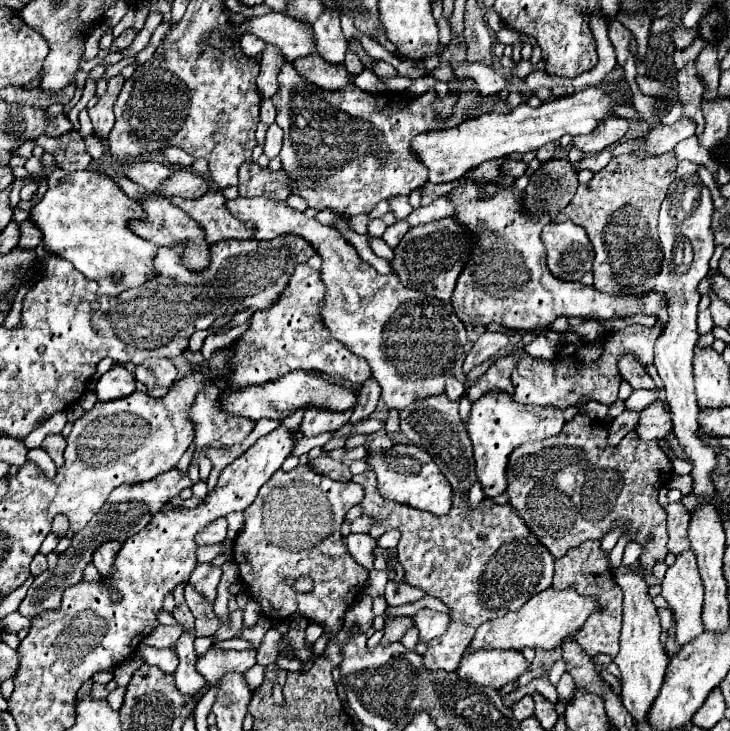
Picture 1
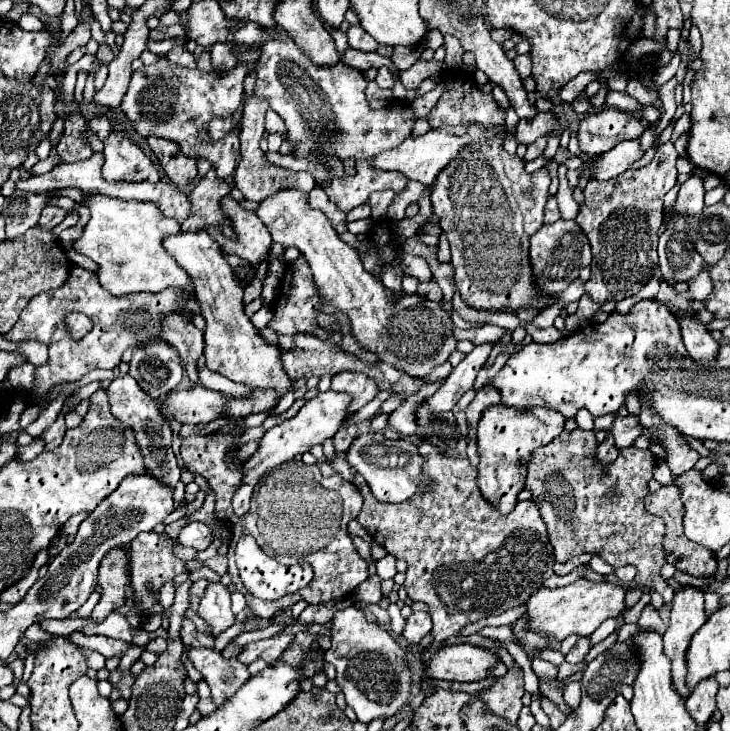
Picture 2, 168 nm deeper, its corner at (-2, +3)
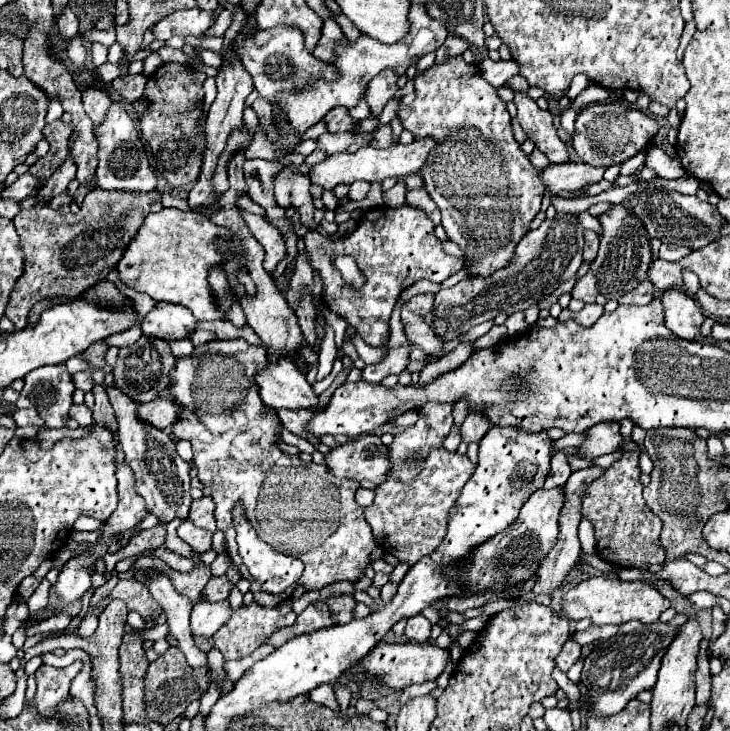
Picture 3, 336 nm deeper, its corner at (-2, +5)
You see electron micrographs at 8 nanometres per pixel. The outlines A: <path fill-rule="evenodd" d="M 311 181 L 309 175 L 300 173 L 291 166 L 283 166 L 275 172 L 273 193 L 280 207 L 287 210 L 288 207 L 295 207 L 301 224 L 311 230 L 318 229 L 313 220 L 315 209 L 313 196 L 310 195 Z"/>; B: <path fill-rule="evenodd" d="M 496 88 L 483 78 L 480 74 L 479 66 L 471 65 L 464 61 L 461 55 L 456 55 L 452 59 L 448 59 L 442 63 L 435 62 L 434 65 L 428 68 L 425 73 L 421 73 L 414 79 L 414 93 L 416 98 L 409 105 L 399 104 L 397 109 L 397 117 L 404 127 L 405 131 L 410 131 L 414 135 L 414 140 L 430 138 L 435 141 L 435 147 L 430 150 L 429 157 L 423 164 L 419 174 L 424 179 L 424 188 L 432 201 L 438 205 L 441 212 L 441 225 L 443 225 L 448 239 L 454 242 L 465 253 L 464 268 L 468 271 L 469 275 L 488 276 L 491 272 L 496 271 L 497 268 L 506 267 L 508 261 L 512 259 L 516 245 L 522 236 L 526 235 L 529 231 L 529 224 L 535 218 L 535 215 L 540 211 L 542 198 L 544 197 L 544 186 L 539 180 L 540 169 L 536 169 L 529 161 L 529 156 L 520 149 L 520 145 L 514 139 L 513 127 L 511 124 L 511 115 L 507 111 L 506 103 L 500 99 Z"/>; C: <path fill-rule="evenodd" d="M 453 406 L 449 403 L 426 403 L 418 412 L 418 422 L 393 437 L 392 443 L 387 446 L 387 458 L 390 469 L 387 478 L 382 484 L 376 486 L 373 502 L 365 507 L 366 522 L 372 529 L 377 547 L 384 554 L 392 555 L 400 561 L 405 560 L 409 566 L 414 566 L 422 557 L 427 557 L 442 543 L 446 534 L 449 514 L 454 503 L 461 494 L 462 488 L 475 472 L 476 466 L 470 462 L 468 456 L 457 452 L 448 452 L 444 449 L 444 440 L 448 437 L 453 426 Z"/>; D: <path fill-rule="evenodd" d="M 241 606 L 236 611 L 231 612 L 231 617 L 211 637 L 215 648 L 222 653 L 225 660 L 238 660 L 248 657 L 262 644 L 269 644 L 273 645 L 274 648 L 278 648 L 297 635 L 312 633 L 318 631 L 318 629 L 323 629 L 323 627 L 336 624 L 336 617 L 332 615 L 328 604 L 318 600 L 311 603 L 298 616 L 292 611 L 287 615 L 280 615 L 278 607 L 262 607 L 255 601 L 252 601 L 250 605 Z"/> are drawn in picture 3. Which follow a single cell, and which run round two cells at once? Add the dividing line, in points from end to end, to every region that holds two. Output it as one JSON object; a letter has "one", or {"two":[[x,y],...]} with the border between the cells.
{"A":"one","B":"one","C":{"two":[[443,449],[434,449],[425,459],[424,465],[417,475],[410,482],[387,478]]},"D":{"two":[[297,616],[291,625],[276,630],[265,641],[266,643]]}}

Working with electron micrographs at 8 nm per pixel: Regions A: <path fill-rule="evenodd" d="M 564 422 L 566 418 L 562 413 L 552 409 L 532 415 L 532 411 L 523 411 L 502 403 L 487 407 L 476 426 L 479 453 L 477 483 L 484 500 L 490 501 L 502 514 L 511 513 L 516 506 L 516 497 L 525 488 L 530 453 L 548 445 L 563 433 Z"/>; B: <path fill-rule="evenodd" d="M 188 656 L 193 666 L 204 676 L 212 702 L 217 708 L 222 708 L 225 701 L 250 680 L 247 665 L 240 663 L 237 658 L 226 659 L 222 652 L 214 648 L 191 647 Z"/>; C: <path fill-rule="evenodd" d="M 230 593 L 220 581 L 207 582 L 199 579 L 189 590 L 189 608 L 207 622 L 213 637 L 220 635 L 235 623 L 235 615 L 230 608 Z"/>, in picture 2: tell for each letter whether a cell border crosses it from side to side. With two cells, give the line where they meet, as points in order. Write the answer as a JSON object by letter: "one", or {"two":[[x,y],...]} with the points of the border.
{"A":"one","B":"one","C":{"two":[[207,582],[199,599],[197,612]]}}

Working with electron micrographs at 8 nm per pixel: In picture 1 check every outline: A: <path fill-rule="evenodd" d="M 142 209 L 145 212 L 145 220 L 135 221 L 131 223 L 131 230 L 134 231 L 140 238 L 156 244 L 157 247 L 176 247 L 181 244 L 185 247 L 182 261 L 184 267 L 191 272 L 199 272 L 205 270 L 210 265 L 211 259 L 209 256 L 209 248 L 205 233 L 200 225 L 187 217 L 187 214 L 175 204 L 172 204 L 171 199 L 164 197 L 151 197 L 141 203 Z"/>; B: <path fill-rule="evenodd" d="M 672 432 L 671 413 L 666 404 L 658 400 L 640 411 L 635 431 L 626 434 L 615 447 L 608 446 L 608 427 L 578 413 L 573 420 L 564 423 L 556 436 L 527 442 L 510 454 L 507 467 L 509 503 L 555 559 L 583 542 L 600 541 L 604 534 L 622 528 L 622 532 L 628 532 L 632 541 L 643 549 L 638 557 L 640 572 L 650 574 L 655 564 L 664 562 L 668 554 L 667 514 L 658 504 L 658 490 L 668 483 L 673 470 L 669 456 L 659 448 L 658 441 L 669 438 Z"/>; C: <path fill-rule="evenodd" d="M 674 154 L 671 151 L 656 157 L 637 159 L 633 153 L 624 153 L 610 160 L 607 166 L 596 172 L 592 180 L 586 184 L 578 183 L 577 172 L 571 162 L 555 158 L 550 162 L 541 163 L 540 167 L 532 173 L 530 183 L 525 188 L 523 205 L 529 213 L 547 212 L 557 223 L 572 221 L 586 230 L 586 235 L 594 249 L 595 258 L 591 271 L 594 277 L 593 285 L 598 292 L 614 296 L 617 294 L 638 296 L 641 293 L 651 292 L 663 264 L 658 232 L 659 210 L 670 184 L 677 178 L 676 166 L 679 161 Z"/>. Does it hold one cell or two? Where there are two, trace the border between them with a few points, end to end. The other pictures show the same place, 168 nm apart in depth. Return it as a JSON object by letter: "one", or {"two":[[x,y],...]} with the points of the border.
{"A":"one","B":{"two":[[635,430],[635,433],[641,439],[657,441]]},"C":{"two":[[579,184],[571,200],[554,216],[554,219]]}}

